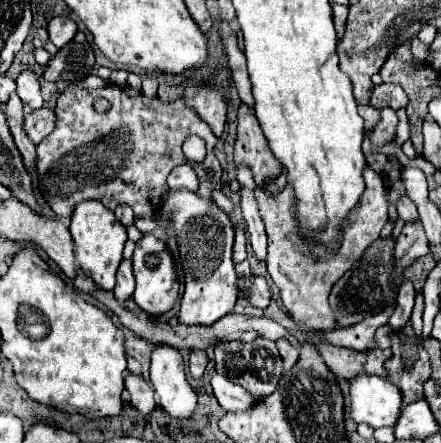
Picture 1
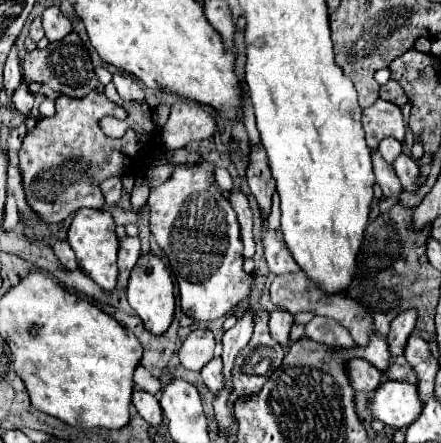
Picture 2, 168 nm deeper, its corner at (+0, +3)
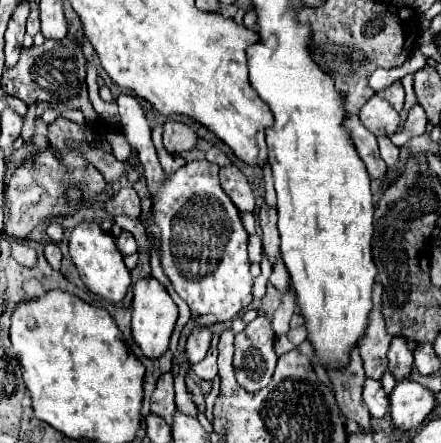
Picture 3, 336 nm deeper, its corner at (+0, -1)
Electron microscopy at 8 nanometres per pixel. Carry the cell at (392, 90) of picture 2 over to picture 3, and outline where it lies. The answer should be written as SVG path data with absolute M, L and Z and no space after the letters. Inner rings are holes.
M395 81L395 83L393 83L391 87L387 87L385 91L379 91L379 95L381 95L383 99L387 99L395 111L401 111L401 109L403 109L405 91L403 91L403 85L401 85L401 81Z

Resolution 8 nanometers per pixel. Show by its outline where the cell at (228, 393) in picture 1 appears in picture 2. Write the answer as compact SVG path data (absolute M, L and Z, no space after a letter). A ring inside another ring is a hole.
M213 357L203 369L201 369L201 377L203 377L203 383L213 391L221 391L221 357Z

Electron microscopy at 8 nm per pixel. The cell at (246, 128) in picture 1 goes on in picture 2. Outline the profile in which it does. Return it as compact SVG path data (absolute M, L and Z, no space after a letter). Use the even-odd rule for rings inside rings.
M263 145L251 147L251 163L247 167L247 183L253 193L253 197L259 203L261 217L267 217L271 213L271 197L275 193L275 179L271 175L267 153Z

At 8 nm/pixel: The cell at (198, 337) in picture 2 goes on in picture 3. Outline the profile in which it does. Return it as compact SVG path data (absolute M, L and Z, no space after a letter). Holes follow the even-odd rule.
M199 327L195 329L189 339L187 339L187 347L185 347L185 353L187 353L187 359L191 365L199 363L201 359L205 359L207 351L211 347L211 331L207 327Z

